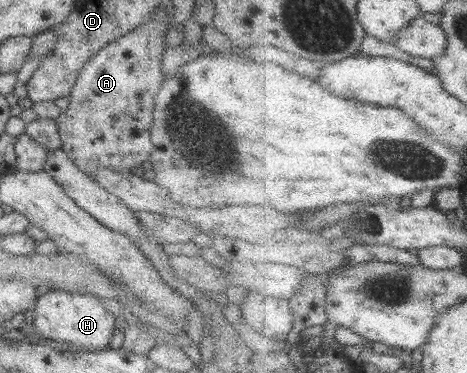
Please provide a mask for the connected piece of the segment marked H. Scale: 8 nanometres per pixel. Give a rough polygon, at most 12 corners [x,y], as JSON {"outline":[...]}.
{"outline":[[48,291],[35,332],[81,350],[108,348],[114,316],[96,296]]}

